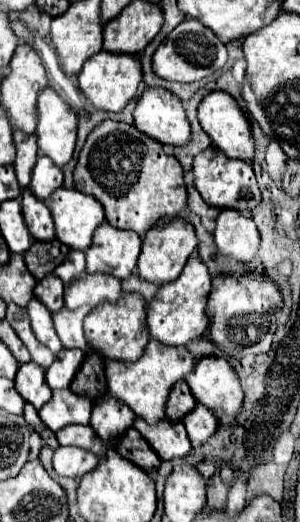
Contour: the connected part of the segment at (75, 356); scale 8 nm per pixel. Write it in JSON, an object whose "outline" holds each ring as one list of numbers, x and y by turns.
{"outline":[[61,349,55,363,45,371,45,379,47,379,49,387,51,389,69,387,79,365,83,363,83,357,85,357,85,351,81,351,81,349]]}

